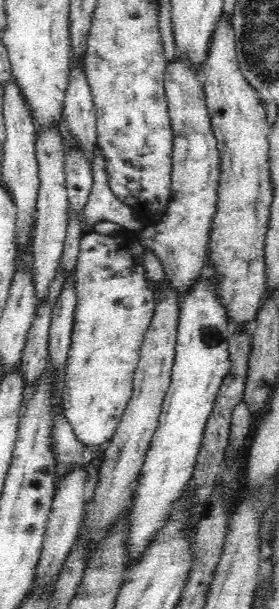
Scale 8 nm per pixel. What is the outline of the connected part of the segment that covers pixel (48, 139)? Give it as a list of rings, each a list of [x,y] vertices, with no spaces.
[[[43,129],[35,137],[35,155],[39,164],[39,189],[36,207],[36,224],[32,234],[33,284],[35,284],[36,307],[48,299],[51,281],[55,279],[64,250],[64,239],[68,226],[68,193],[65,177],[66,143],[58,129]]]

